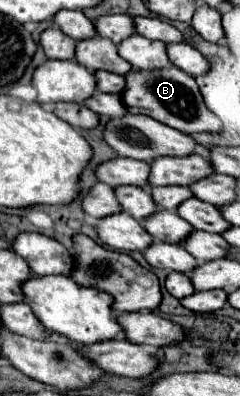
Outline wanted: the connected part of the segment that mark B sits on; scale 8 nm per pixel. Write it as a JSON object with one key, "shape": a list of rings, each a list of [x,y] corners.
{"shape":[[[166,65],[162,69],[152,71],[128,71],[126,73],[126,89],[122,93],[124,105],[128,109],[144,109],[146,115],[154,117],[156,121],[174,127],[182,133],[200,133],[200,131],[220,131],[220,119],[206,109],[206,103],[200,95],[200,89],[194,77],[180,71],[176,65]]]}

